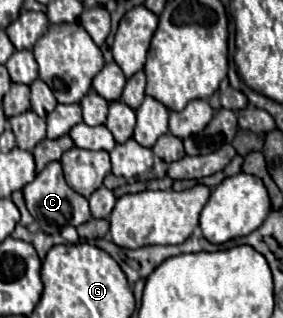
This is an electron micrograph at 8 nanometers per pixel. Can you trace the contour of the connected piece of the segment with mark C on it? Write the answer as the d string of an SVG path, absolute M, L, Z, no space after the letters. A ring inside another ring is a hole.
M50 162L42 172L38 172L38 176L30 184L24 186L22 192L30 214L38 222L40 230L44 230L46 234L58 234L64 226L80 226L90 218L88 200L84 196L78 196L78 192L74 192L66 184L60 162Z

